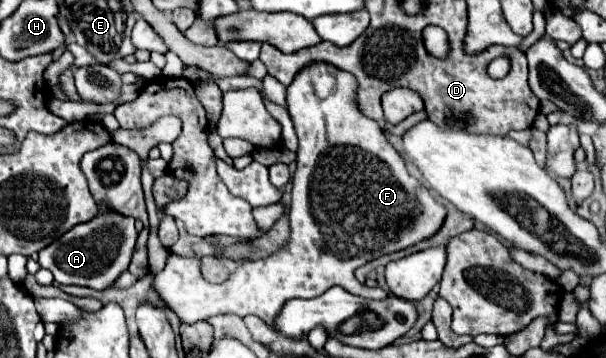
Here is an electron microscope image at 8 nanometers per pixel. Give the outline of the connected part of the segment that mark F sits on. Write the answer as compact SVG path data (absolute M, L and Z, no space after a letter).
M311 63L305 67L305 71L297 73L293 83L287 87L289 115L299 137L297 171L293 175L289 211L291 237L277 253L259 261L245 261L237 265L231 271L231 277L221 285L213 285L203 279L201 267L195 265L195 259L199 257L185 259L171 253L165 269L157 273L153 287L183 323L195 323L203 317L219 313L235 313L241 317L257 315L269 327L275 327L275 319L289 299L319 297L335 285L365 299L385 299L387 293L383 289L369 289L355 279L353 271L377 257L425 241L441 229L447 209L435 201L433 193L419 179L409 175L405 161L395 147L389 145L379 123L357 111L357 103L353 99L355 91L355 77L329 63Z

